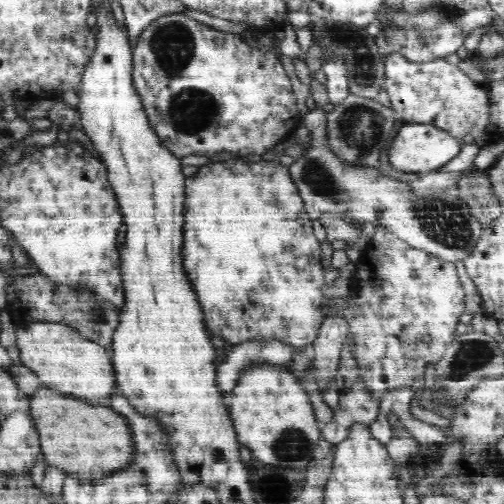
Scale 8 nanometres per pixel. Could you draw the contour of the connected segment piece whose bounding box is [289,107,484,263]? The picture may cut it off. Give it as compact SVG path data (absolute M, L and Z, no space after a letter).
M322 107L309 110L302 117L302 122L308 127L313 142L311 148L289 166L289 173L312 222L319 220L324 212L338 216L349 214L356 220L362 220L362 223L372 222L376 220L378 208L378 222L382 227L386 227L410 246L425 250L436 258L452 263L464 262L466 256L474 250L484 227L453 190L435 195L418 195L412 186L380 176L378 168L343 164L328 147L327 114Z

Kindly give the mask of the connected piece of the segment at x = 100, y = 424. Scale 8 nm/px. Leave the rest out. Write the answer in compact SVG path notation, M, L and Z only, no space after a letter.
M42 388L30 396L30 414L40 434L42 454L50 466L62 468L70 474L78 474L78 480L92 481L108 476L110 472L128 466L134 454L132 436L126 420L114 410L104 406L92 406L72 396L60 396L52 389Z

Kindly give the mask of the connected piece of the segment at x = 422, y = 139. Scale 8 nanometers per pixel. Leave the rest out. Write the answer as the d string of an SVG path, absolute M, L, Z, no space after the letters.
M404 123L393 139L391 148L388 150L389 162L393 168L396 168L396 171L408 173L440 168L446 162L450 162L450 159L456 157L463 146L457 138L434 125Z

